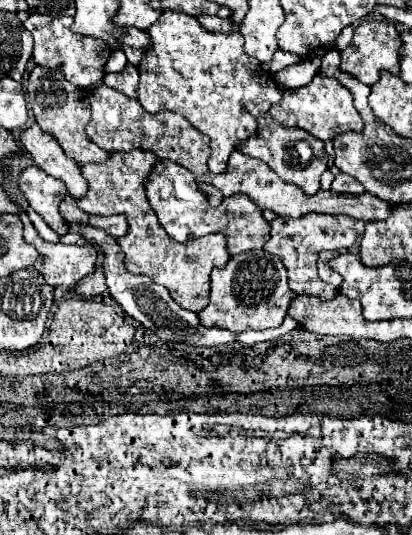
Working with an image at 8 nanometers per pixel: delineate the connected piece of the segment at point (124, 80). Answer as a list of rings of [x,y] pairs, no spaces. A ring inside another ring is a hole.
[[[128,63],[127,67],[122,73],[108,73],[106,75],[106,85],[136,99],[136,89],[138,89],[138,79],[140,79],[140,73],[136,67],[132,67],[132,64]]]

